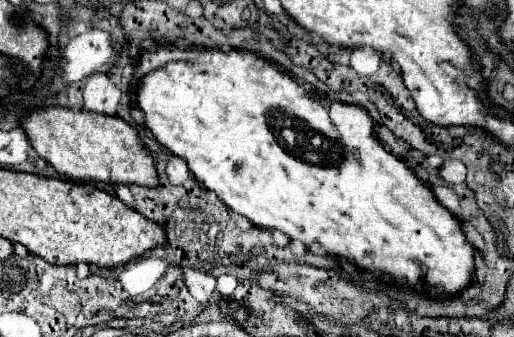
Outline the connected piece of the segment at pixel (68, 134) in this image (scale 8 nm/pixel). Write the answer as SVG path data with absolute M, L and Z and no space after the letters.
M48 106L28 112L20 126L24 128L32 148L54 166L54 170L68 180L94 180L112 184L156 186L158 174L152 156L138 138L138 132L118 116L106 116L88 110L70 110L62 106Z

